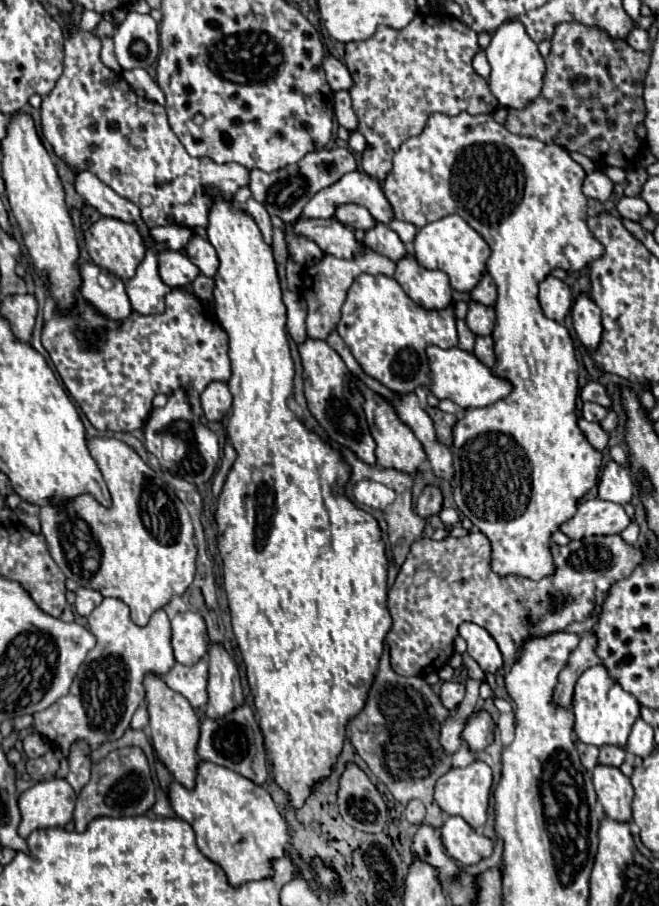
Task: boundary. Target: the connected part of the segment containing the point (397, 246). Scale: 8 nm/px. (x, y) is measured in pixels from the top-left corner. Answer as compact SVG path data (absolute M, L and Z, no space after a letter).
M378 223L378 227L366 231L364 241L372 251L392 259L394 263L398 263L400 259L404 259L408 255L408 247L402 243L402 239L384 223Z

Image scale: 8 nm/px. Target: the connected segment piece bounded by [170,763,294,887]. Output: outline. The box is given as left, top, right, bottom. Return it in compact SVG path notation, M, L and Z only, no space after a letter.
M200 763L196 787L188 791L182 785L172 783L170 803L176 815L192 825L200 851L224 869L232 887L270 879L274 875L272 861L284 857L284 851L294 851L288 825L268 791L226 767Z

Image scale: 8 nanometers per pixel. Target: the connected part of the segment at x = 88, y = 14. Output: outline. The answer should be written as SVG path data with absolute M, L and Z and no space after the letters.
M84 10L81 21L78 23L78 27L83 31L93 31L102 18L101 14L90 10Z

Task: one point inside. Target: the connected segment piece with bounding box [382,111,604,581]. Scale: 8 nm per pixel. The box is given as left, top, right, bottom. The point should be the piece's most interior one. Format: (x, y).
(520, 466)

